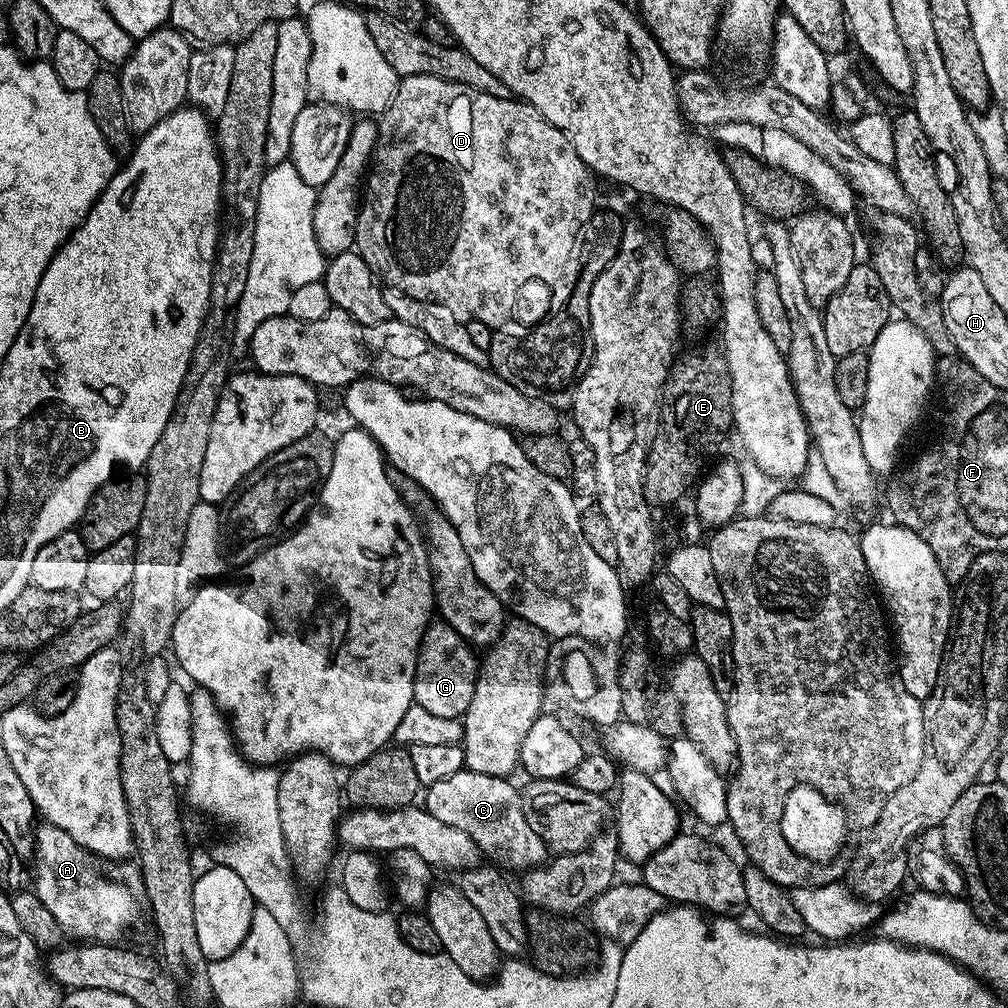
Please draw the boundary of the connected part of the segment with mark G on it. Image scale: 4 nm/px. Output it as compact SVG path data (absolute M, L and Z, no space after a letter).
M440 618L433 619L420 646L416 659L416 677L412 699L418 706L438 714L441 718L460 718L474 698L474 686L478 671L478 656L467 643L462 642L458 633Z

